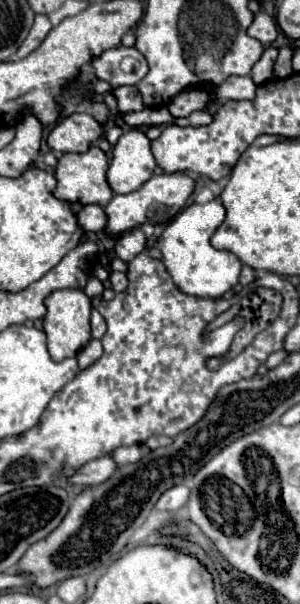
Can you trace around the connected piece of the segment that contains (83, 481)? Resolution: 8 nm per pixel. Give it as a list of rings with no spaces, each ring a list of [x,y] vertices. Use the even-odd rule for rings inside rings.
[[[102,456],[96,460],[90,460],[88,464],[80,466],[70,478],[68,484],[78,484],[78,486],[92,486],[92,484],[102,484],[108,480],[108,476],[116,470],[116,464],[110,456]]]

